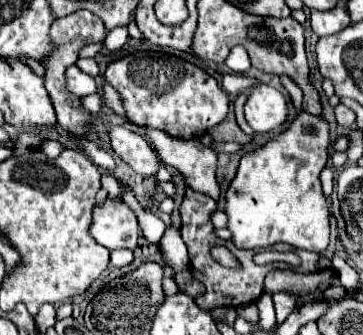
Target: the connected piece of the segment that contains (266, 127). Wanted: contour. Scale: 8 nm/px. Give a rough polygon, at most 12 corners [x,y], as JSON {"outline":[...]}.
{"outline":[[256,85],[244,109],[256,133],[278,129],[288,117],[286,97]]}

